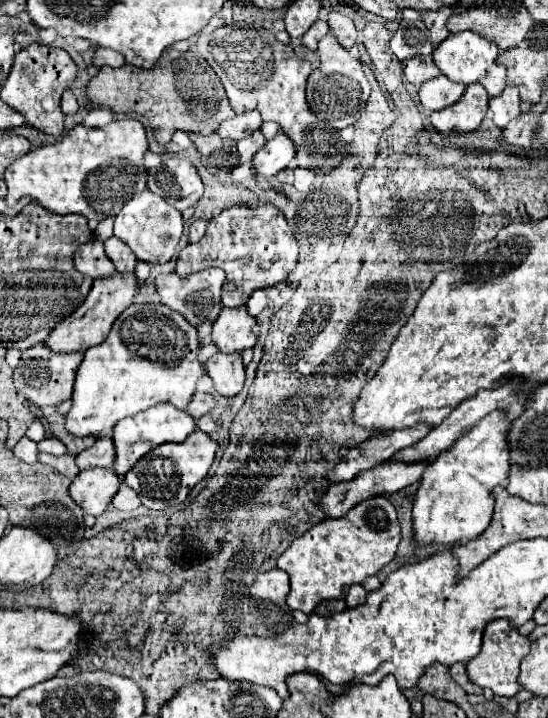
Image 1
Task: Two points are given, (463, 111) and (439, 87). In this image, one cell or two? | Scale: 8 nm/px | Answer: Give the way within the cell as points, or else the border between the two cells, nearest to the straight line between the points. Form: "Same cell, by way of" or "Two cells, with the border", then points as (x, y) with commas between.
Two cells, with the border (429, 114), (435, 111), (445, 110), (447, 107), (457, 104), (457, 101), (461, 99), (463, 93), (465, 93), (465, 91), (467, 90), (467, 87)

